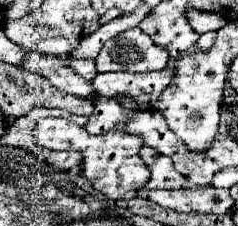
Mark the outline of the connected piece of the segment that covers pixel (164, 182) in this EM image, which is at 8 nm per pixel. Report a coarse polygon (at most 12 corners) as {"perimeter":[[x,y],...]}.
{"perimeter":[[151,146],[139,156],[151,170],[147,188],[185,188],[173,160]]}

